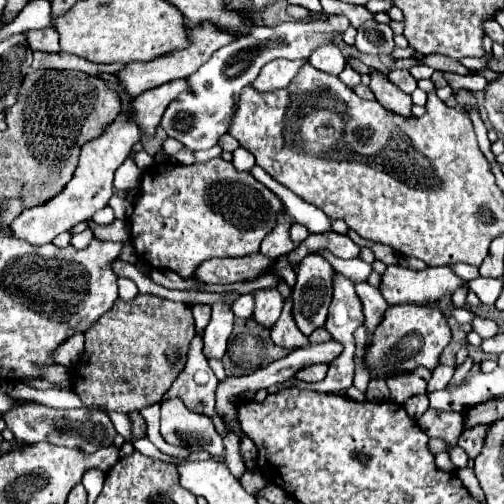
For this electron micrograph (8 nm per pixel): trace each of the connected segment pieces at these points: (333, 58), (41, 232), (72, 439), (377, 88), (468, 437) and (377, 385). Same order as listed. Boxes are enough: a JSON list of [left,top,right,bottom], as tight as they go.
[[308,44,346,76],[10,110,140,244],[2,402,116,454],[370,70,412,116],[458,424,488,460],[366,378,390,402]]

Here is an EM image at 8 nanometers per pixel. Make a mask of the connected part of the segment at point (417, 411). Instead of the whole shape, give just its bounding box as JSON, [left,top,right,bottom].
[404,394,428,420]

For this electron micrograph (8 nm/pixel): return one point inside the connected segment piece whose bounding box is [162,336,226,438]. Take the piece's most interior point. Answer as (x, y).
(197, 384)

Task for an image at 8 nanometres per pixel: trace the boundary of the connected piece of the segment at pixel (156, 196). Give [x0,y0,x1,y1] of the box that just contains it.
[128,158,284,280]

